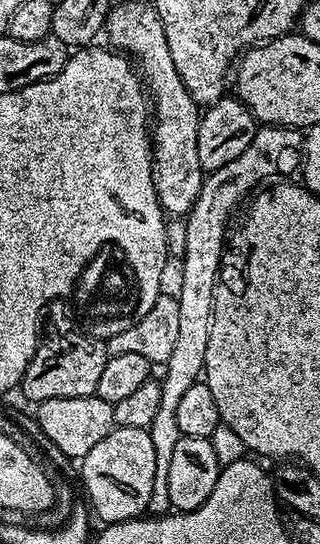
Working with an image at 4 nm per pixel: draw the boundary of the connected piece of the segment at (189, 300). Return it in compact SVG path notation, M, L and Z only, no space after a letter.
M259 126L256 137L252 137L248 149L244 149L244 153L240 153L240 157L236 157L236 161L228 161L228 165L224 165L224 169L211 171L203 178L200 193L192 205L190 214L185 216L188 234L184 244L184 257L180 261L182 280L179 281L178 289L176 289L180 307L180 333L177 334L176 347L173 349L172 355L164 364L166 376L161 376L160 379L162 385L160 409L156 409L156 417L152 417L152 425L148 429L152 437L152 449L156 449L156 481L152 485L152 497L146 506L146 511L151 516L165 515L171 510L170 498L168 497L168 465L172 462L172 452L176 450L176 441L180 438L178 422L176 421L176 405L180 405L180 397L184 397L184 393L188 393L188 389L192 389L192 385L199 382L206 365L208 333L212 333L212 317L214 316L214 290L218 288L218 270L222 267L222 256L228 243L228 232L231 230L231 228L229 229L230 218L233 217L234 210L242 202L242 206L247 202L248 196L255 188L270 181L265 181L265 179L270 179L273 175L282 175L278 177L293 176L290 174L293 171L295 174L302 166L303 151L304 135L299 128Z

